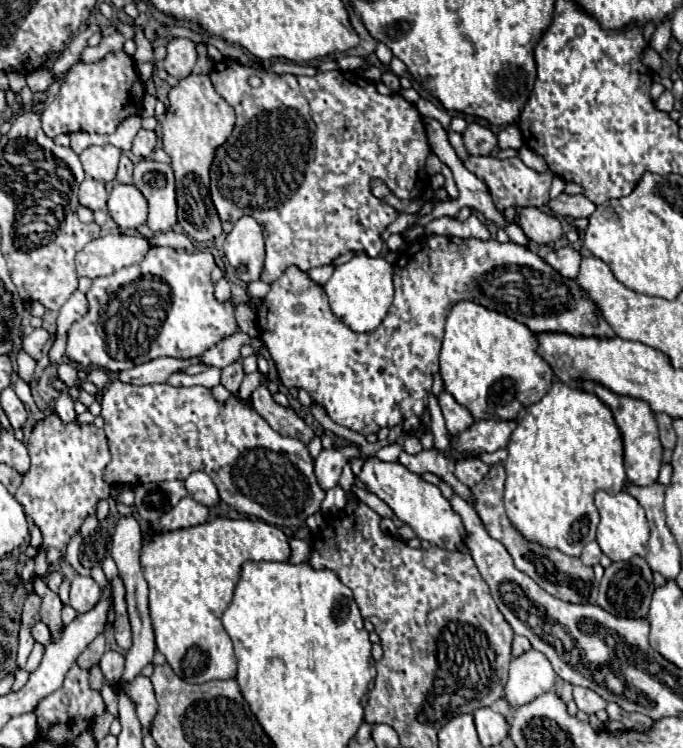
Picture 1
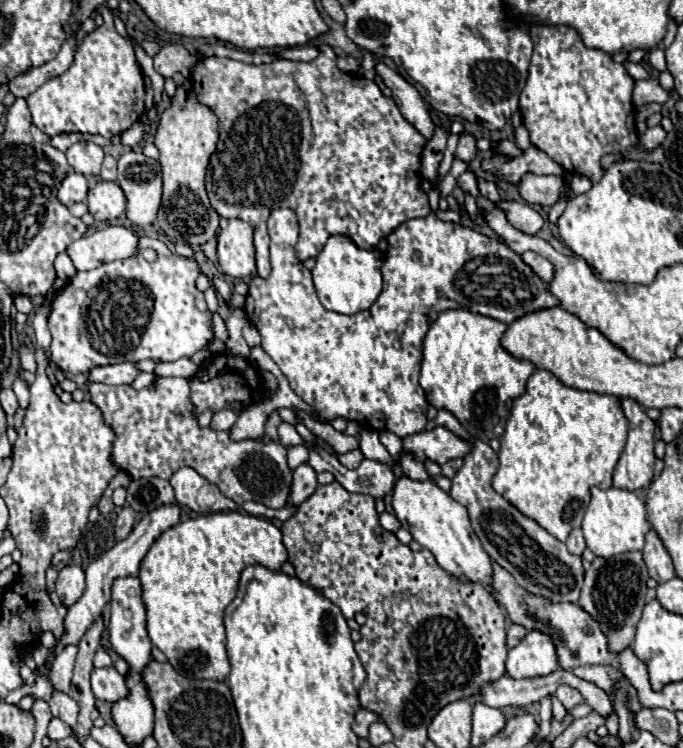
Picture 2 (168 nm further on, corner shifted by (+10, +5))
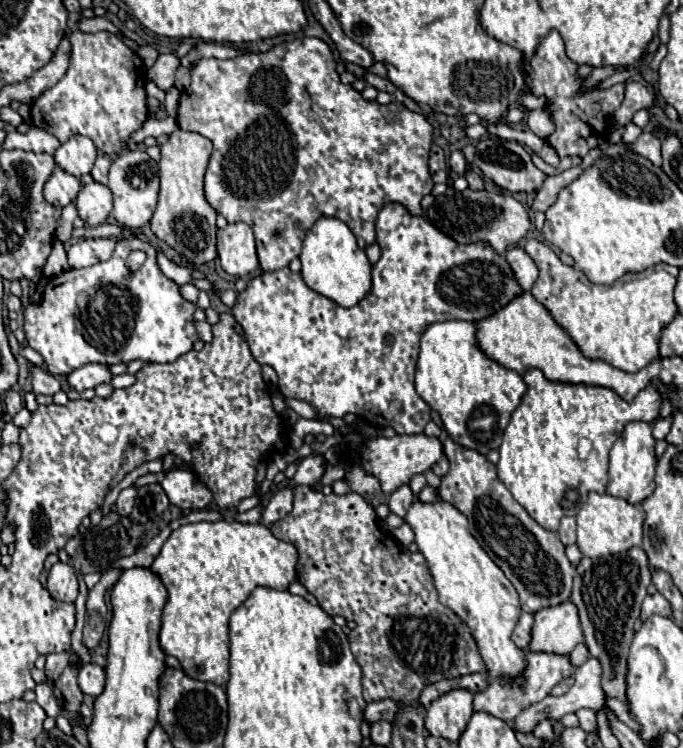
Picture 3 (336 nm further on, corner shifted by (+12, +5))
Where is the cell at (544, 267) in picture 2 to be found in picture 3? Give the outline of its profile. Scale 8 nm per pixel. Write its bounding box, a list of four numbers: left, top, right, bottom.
[504,248,538,290]

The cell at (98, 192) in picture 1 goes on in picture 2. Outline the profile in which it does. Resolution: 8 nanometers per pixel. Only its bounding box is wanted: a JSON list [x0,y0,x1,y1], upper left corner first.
[58,172,88,206]

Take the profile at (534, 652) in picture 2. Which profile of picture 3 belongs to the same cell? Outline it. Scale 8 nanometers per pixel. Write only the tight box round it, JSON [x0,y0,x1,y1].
[528,600,584,654]

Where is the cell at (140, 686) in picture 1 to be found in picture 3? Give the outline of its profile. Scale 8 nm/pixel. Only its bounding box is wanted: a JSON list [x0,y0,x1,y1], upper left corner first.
[78,664,104,696]

